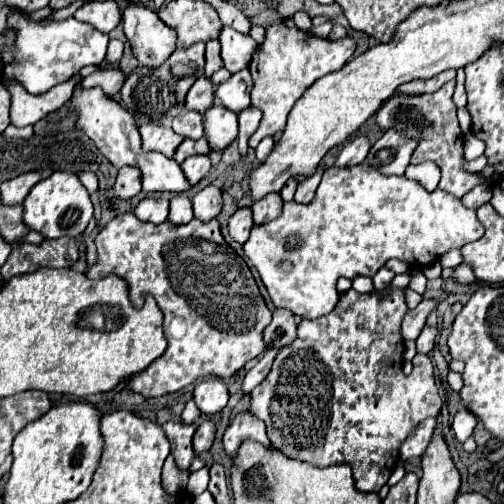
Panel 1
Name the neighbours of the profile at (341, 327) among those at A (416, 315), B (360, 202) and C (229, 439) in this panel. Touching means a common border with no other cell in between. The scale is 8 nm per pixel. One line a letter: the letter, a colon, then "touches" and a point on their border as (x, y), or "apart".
A: touches (400, 326)
B: touches (324, 314)
C: touches (264, 423)

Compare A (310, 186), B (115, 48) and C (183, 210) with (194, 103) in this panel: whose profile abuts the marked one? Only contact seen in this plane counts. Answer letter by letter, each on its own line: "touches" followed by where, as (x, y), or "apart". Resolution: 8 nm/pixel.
A: apart
B: apart
C: apart

